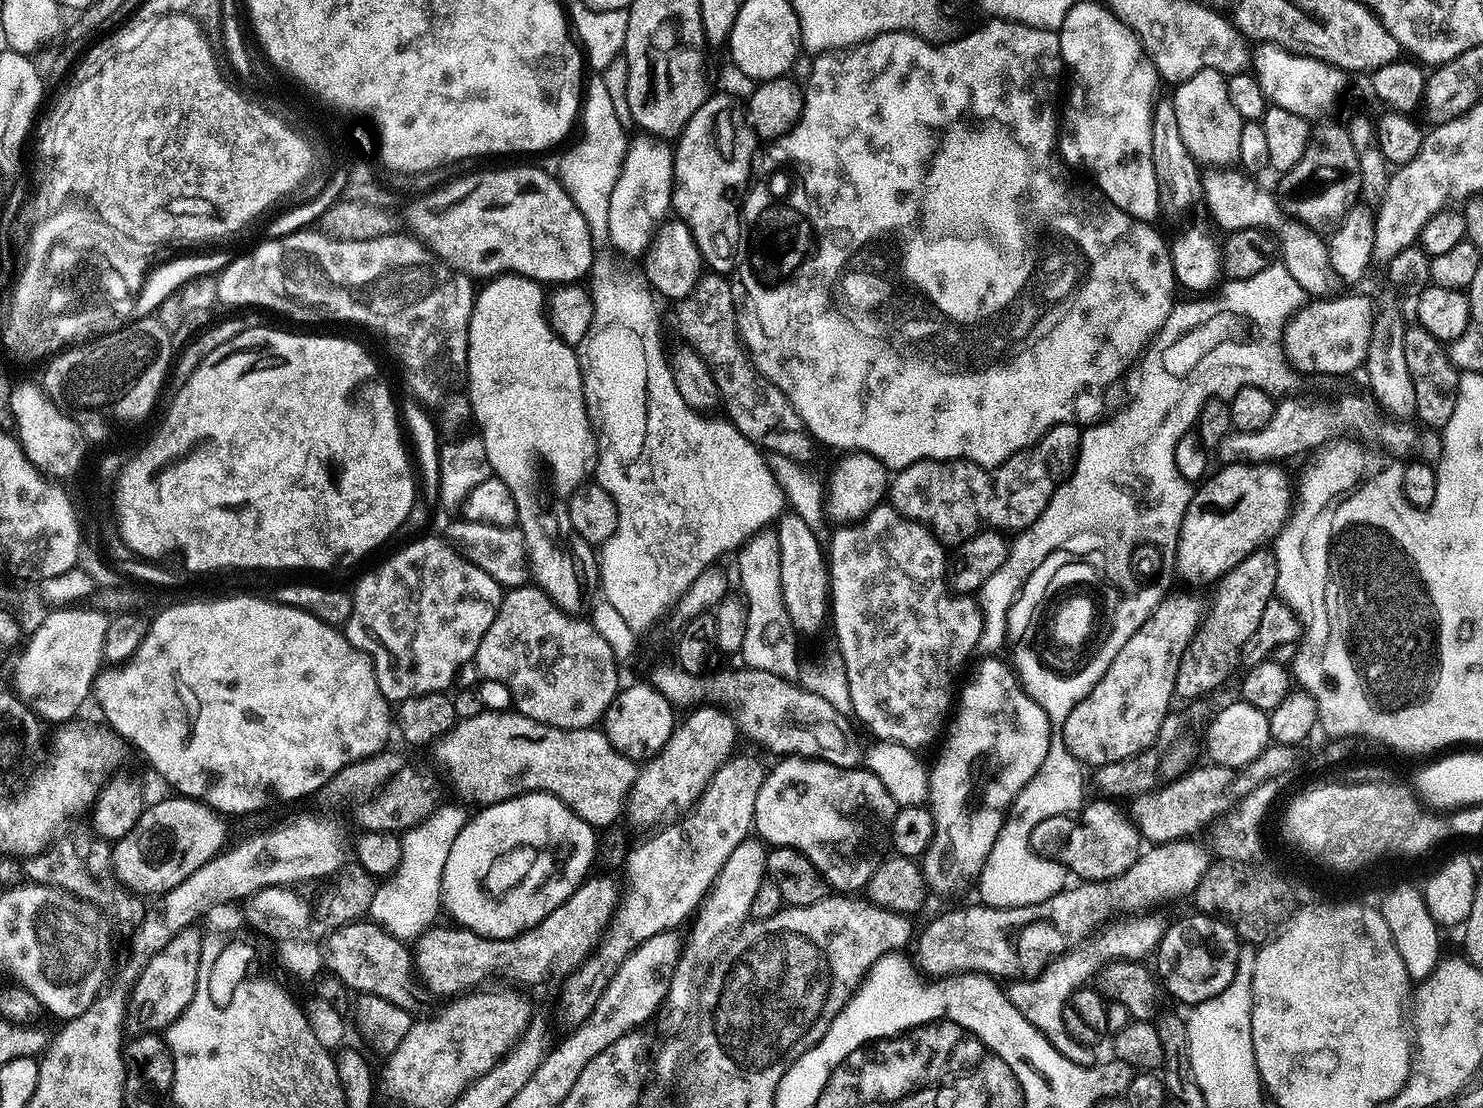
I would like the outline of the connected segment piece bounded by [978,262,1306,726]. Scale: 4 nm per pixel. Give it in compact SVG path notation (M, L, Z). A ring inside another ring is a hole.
M1270 262L1266 266L1266 270L1254 274L1254 278L1228 280L1223 285L1223 288L1224 290L1220 296L1214 300L1204 300L1208 298L1188 298L1192 300L1186 301L1185 304L1180 304L1180 302L1173 303L1166 322L1160 327L1159 334L1152 339L1152 343L1148 345L1144 355L1138 361L1140 373L1136 376L1136 393L1133 394L1132 401L1121 412L1114 413L1112 420L1107 420L1107 418L1101 419L1099 422L1093 423L1081 431L1080 453L1076 456L1076 467L1073 468L1072 475L1057 488L1056 493L1050 498L1046 510L1042 510L1039 518L1029 528L1023 529L1017 535L1020 536L1017 540L1013 539L1011 541L1006 562L1002 562L1002 566L998 566L998 571L984 583L984 587L978 593L978 603L984 609L985 633L994 636L1003 625L1004 611L1007 611L1008 602L1012 598L1012 594L1016 588L1020 587L1020 582L1024 580L1028 572L1031 572L1032 568L1036 567L1036 564L1043 559L1044 552L1048 552L1050 548L1055 548L1056 544L1060 544L1062 540L1072 540L1074 542L1068 548L1070 560L1060 560L1060 568L1050 576L1050 580L1046 584L1042 584L1040 594L1032 596L1030 610L1026 614L1026 618L1032 618L1032 622L1026 622L1028 632L1036 632L1034 634L1032 656L1021 655L1018 661L1014 663L1022 687L1030 694L1030 698L1034 698L1034 702L1038 702L1038 706L1042 706L1042 710L1046 710L1046 714L1053 726L1064 725L1066 718L1070 718L1070 710L1074 710L1076 703L1082 698L1086 698L1086 694L1090 694L1090 690L1094 690L1094 686L1098 686L1102 674L1106 674L1106 670L1110 670L1110 662L1114 662L1114 656L1118 654L1118 650L1122 650L1122 646L1126 646L1130 634L1134 634L1138 630L1138 626L1142 626L1142 622L1146 622L1146 618L1150 618L1150 614L1160 604L1161 599L1169 595L1170 589L1173 587L1174 576L1140 574L1136 570L1136 566L1134 566L1134 558L1130 556L1130 550L1132 550L1134 542L1160 542L1164 558L1169 561L1169 564L1176 565L1176 551L1178 550L1182 518L1186 514L1188 503L1190 503L1194 491L1193 485L1189 481L1184 480L1182 474L1178 474L1178 466L1174 466L1174 448L1178 446L1178 438L1189 435L1193 431L1196 418L1199 416L1202 406L1207 404L1208 401L1223 400L1227 402L1232 399L1234 394L1238 394L1238 390L1243 388L1257 388L1258 390L1279 394L1283 390L1284 384L1290 383L1292 376L1294 377L1293 369L1289 367L1289 362L1284 357L1284 326L1288 323L1288 318L1293 316L1305 304L1306 294L1302 290L1302 286L1298 286L1298 282L1294 282L1294 277L1290 275L1290 270L1286 270L1283 263ZM1090 530L1094 530L1094 538L1086 536Z

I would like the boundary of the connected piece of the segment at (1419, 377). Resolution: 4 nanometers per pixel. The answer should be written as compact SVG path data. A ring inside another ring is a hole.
M1412 322L1405 327L1402 343L1406 346L1406 366L1410 370L1410 382L1414 382L1415 419L1420 419L1428 428L1441 430L1454 412L1461 373L1448 357L1448 348L1420 323Z

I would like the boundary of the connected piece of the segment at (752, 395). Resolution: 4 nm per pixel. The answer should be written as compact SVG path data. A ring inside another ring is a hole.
M703 275L696 291L675 305L676 328L680 331L680 338L706 362L720 391L723 415L747 440L761 442L772 432L772 441L767 448L769 453L788 456L797 462L807 461L813 441L800 437L800 432L805 431L800 415L792 409L782 390L771 384L752 363L736 326L737 303L732 296L731 279L727 275Z

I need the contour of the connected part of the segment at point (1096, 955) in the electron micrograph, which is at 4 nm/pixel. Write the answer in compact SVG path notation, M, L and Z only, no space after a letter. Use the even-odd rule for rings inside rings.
M1134 915L1138 916L1132 916L1129 920L1116 920L1109 928L1101 927L1091 938L1076 944L1066 952L1061 952L1059 956L1053 956L1046 967L1041 972L1037 972L1035 976L1016 978L1009 983L1012 985L1007 985L1009 1002L1023 1014L1026 1022L1033 1024L1052 1043L1054 1050L1058 1050L1063 1056L1070 1058L1070 1062L1091 1065L1094 1057L1092 1057L1093 1049L1089 1045L1081 1044L1078 1038L1070 1034L1070 1030L1066 1026L1064 1011L1068 1005L1068 999L1077 990L1085 987L1091 981L1088 979L1091 976L1093 979L1105 964L1111 964L1113 960L1140 962L1151 957L1160 947L1166 920L1160 916Z

